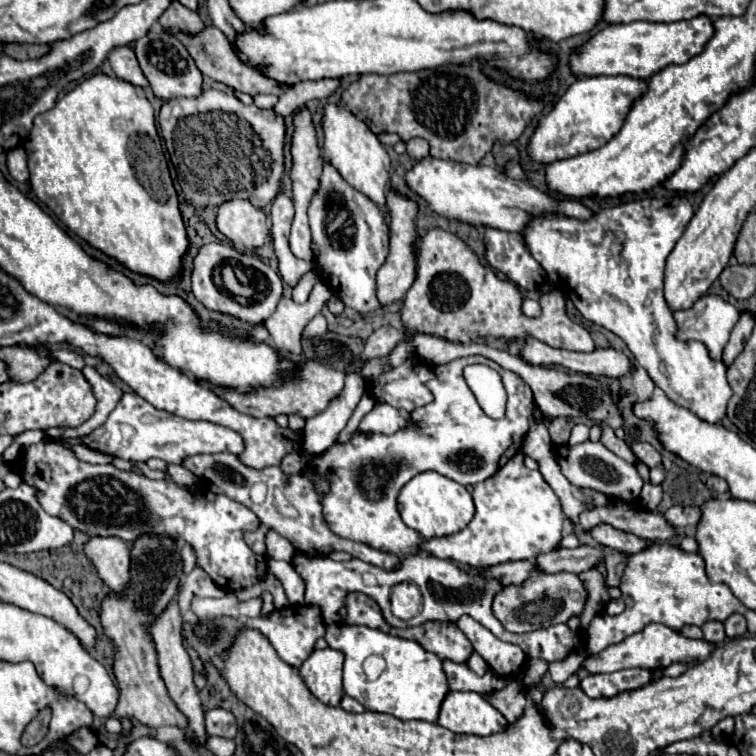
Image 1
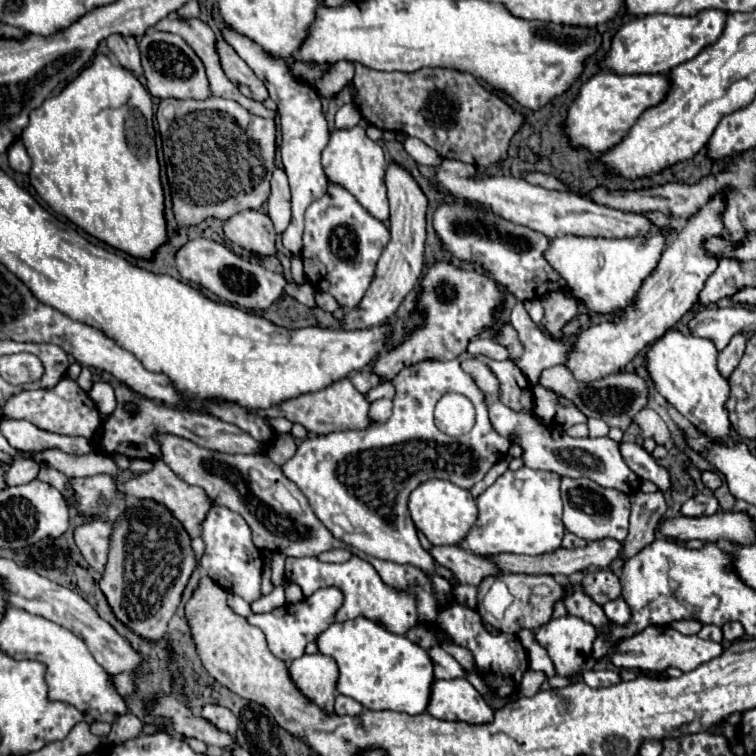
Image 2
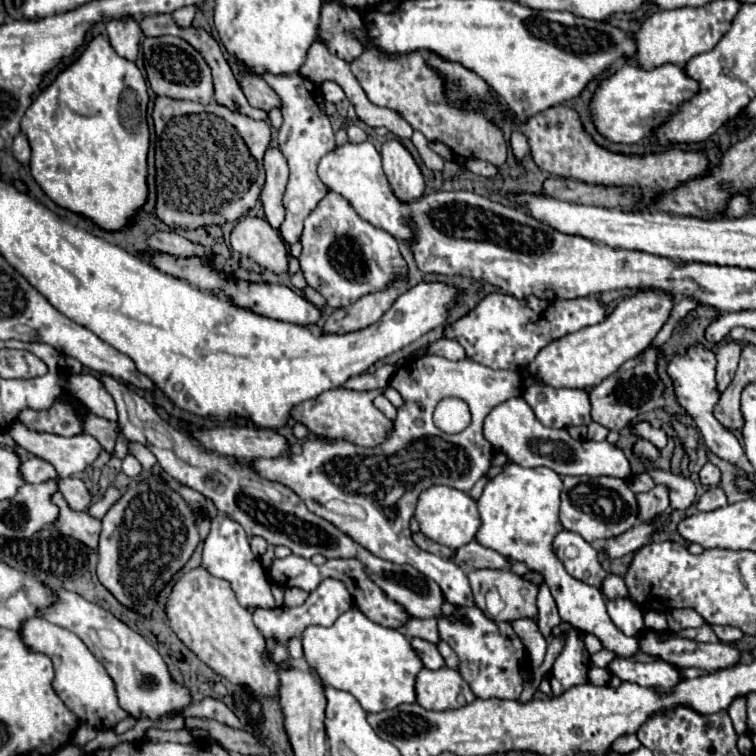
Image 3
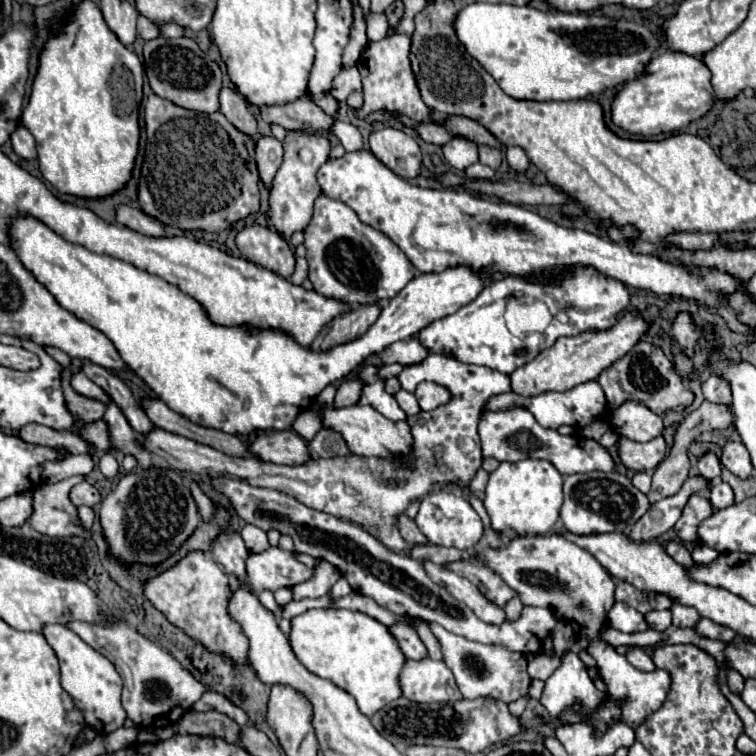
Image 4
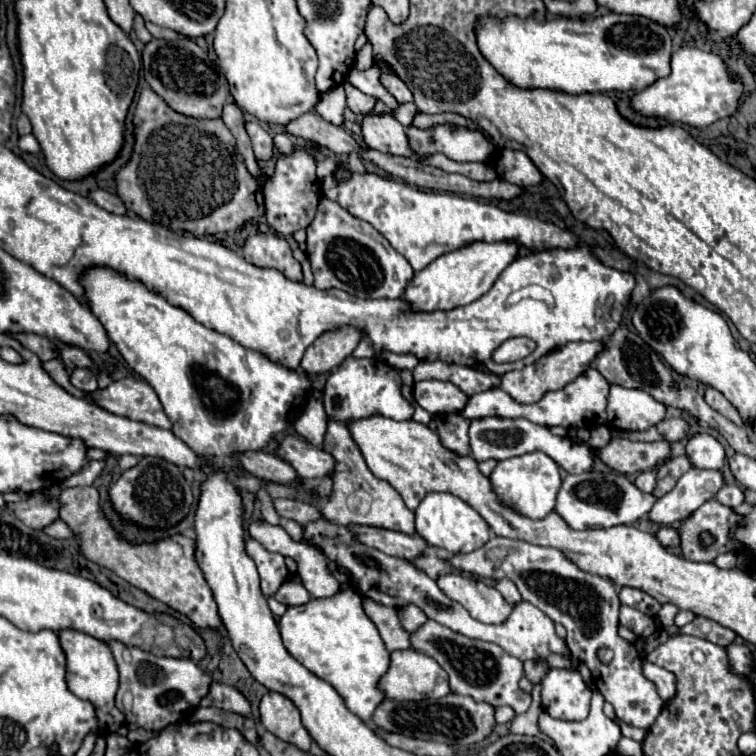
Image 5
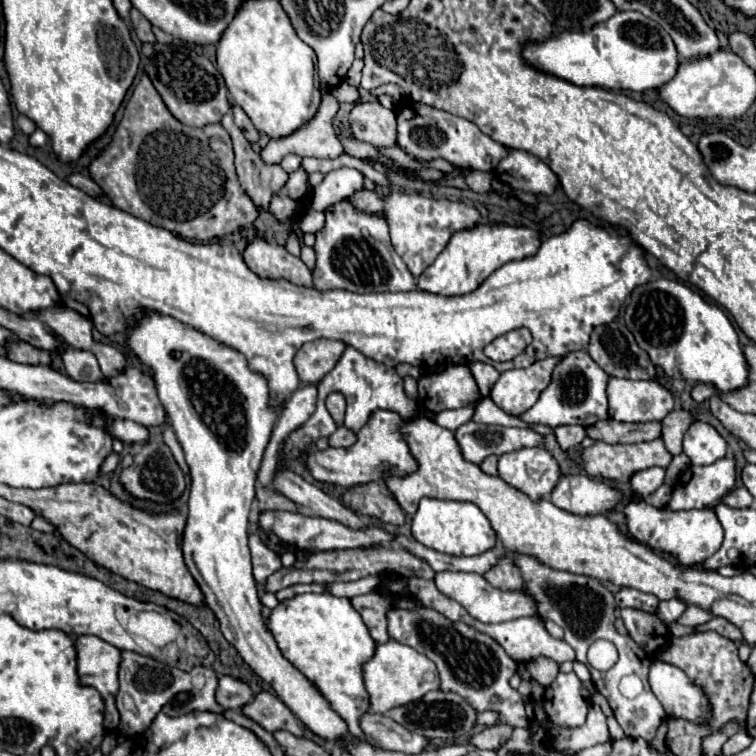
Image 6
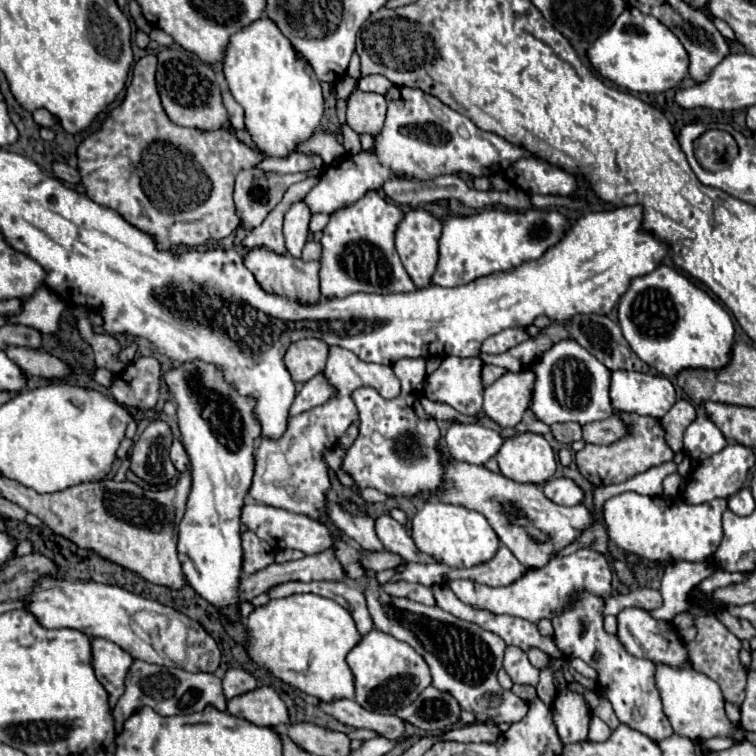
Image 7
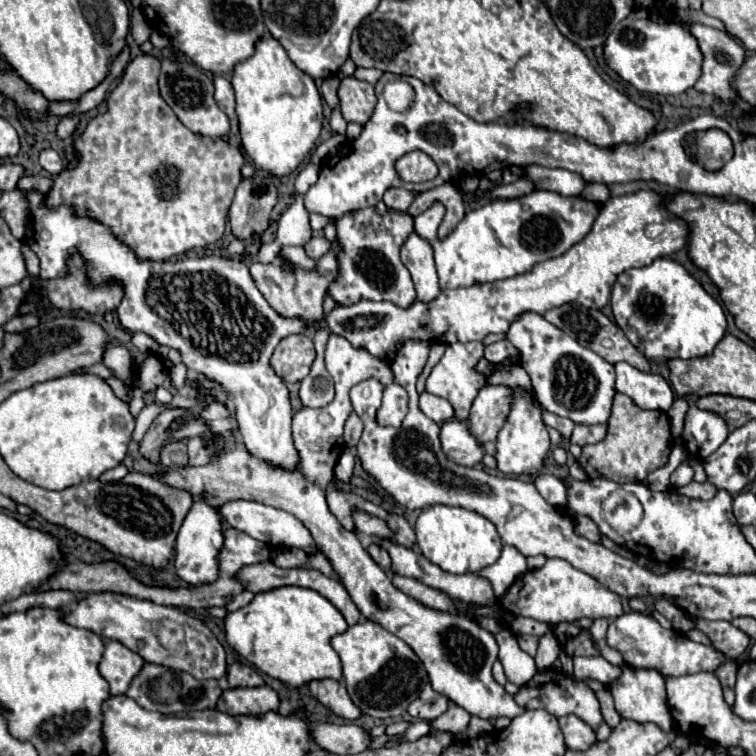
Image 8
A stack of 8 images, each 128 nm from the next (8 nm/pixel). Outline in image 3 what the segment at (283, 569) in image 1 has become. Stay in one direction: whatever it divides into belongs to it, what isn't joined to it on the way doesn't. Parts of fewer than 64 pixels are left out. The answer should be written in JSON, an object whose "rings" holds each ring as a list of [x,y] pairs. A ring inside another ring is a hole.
{"rings":[[[286,588],[284,606],[300,606],[306,598],[308,598],[308,592],[306,592],[306,590],[300,590],[300,588]]]}

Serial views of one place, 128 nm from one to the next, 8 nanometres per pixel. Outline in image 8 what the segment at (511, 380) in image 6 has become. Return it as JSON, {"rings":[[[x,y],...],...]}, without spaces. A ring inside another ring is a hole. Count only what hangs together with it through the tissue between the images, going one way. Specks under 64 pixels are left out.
{"rings":[[[486,384],[480,388],[472,402],[468,416],[468,430],[474,434],[480,446],[492,446],[500,432],[510,408],[508,386]]]}

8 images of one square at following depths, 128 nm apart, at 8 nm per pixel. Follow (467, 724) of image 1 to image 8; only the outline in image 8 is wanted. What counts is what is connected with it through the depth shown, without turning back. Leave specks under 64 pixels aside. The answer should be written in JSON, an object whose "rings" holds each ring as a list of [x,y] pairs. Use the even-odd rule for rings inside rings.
{"rings":[[[372,620],[358,622],[354,626],[348,626],[346,632],[336,634],[332,638],[332,648],[338,652],[338,656],[342,660],[342,676],[344,676],[344,684],[346,684],[346,690],[348,690],[352,702],[368,716],[382,718],[382,720],[398,718],[400,714],[406,712],[410,702],[416,700],[416,696],[428,684],[426,668],[420,662],[420,658],[414,654],[414,650],[404,640],[396,638],[394,634],[390,634],[386,628],[382,628],[380,624],[376,624]]]}

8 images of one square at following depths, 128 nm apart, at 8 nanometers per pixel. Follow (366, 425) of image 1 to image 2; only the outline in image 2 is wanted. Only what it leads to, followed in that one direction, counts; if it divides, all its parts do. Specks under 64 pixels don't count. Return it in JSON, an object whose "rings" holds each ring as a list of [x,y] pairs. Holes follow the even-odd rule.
{"rings":[[[382,398],[382,400],[372,402],[372,406],[370,406],[370,416],[372,416],[374,422],[384,422],[384,420],[388,420],[388,418],[392,416],[392,400]]]}

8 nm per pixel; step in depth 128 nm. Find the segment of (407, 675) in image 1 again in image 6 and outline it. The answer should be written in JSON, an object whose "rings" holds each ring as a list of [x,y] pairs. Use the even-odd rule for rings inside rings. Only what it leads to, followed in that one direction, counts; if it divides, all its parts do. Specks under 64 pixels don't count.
{"rings":[[[300,594],[294,598],[288,598],[280,602],[268,616],[266,628],[272,632],[282,656],[292,662],[296,670],[300,670],[324,696],[324,700],[330,704],[330,708],[348,724],[348,732],[374,746],[374,742],[360,730],[360,718],[369,709],[369,696],[364,688],[362,678],[362,664],[372,658],[376,642],[368,636],[368,628],[364,628],[364,622],[360,620],[360,614],[352,608],[348,598],[338,598],[332,594]]]}

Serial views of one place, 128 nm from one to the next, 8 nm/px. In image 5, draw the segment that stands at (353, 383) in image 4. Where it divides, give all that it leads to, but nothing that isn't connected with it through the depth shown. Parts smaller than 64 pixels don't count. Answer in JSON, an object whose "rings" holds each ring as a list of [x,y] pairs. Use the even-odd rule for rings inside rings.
{"rings":[[[328,422],[326,438],[322,448],[336,456],[336,472],[332,476],[332,494],[328,502],[322,506],[320,514],[332,524],[362,524],[362,526],[378,526],[404,534],[414,534],[414,512],[408,510],[400,498],[400,494],[384,480],[378,480],[366,466],[360,448],[350,436],[350,430],[340,422]]]}

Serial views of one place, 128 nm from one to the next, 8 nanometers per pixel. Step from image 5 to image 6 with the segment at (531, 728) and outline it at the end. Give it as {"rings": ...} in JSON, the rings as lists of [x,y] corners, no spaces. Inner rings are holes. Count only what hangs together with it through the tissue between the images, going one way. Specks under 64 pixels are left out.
{"rings":[[[538,656],[538,658],[530,660],[526,666],[528,666],[532,678],[538,680],[542,686],[546,686],[548,682],[554,682],[558,672],[560,672],[560,664],[554,662],[554,660],[548,660],[544,656]],[[494,724],[494,726],[488,726],[484,728],[482,732],[474,734],[468,742],[472,742],[476,748],[488,748],[488,750],[498,750],[506,740],[508,736],[512,734],[514,728],[508,728],[506,724]]]}

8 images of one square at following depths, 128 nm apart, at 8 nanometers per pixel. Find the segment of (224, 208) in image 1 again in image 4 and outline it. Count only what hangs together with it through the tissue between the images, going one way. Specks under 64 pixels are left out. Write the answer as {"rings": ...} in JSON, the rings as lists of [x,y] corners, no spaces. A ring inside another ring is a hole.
{"rings":[[[246,226],[236,234],[236,246],[246,260],[268,268],[282,278],[290,278],[294,272],[296,258],[292,248],[270,226]]]}

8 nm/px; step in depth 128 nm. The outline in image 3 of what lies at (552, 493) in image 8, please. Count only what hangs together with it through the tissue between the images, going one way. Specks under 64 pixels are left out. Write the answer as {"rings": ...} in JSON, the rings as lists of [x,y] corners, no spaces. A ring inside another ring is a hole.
{"rings":[[[612,476],[564,478],[560,522],[566,530],[580,534],[586,542],[618,536],[638,522],[636,494],[628,488],[624,480]]]}

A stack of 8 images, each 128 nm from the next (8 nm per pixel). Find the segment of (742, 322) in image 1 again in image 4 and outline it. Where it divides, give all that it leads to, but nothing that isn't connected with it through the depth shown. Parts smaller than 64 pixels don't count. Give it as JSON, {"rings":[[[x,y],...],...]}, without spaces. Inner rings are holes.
{"rings":[[[712,374],[704,384],[702,384],[702,394],[708,402],[714,402],[714,404],[724,404],[730,408],[730,402],[732,402],[732,396],[728,392],[728,386],[724,386],[726,382],[720,380],[716,374]]]}

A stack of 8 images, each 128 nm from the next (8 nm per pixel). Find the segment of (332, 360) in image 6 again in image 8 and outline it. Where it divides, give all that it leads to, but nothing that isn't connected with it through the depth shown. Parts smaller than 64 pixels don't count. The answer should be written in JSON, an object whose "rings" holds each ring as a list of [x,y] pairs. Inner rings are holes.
{"rings":[[[292,334],[280,340],[270,358],[270,366],[284,382],[300,382],[310,372],[314,358],[312,338],[306,334]]]}

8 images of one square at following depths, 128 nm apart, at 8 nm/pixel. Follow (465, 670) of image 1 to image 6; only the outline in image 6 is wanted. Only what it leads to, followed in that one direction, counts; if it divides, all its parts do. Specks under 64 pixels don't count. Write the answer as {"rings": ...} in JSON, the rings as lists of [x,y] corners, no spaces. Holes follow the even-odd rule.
{"rings":[[[370,592],[370,594],[362,594],[362,596],[354,596],[350,598],[354,610],[362,616],[370,636],[376,642],[384,642],[388,640],[388,630],[386,630],[386,612],[392,608],[392,604],[388,600],[384,600],[384,596],[380,592]]]}

